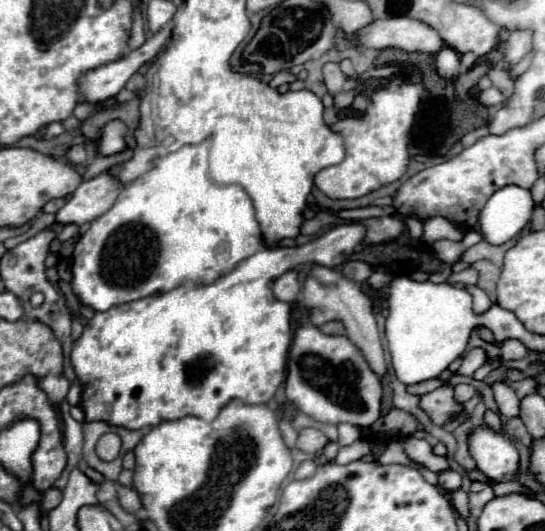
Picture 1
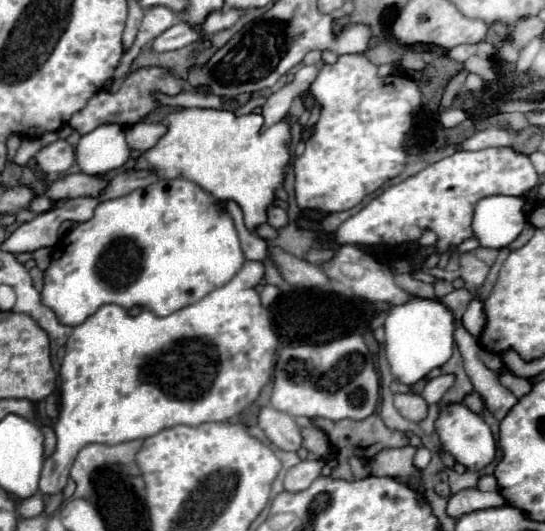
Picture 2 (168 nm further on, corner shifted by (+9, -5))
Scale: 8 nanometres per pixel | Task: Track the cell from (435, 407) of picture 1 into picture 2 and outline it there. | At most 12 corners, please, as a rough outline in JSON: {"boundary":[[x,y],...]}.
{"boundary":[[395,394],[393,404],[407,420],[421,422],[427,402],[417,394]]}

